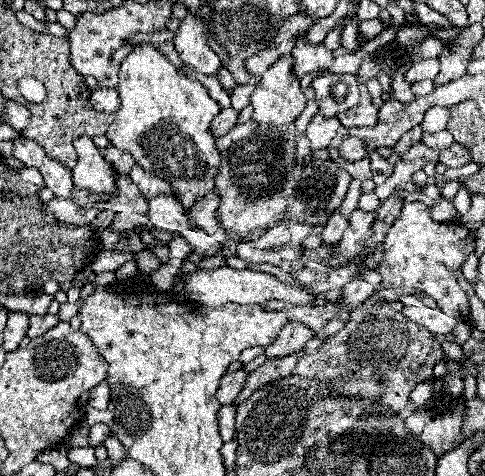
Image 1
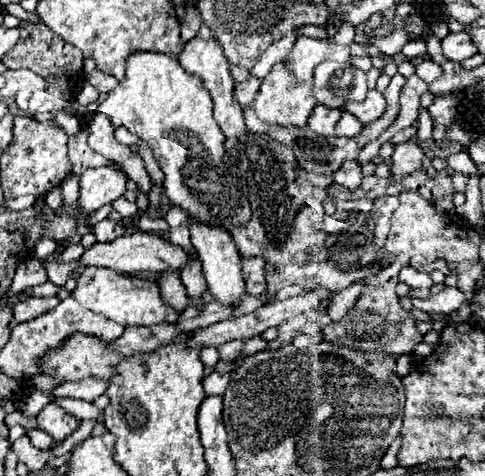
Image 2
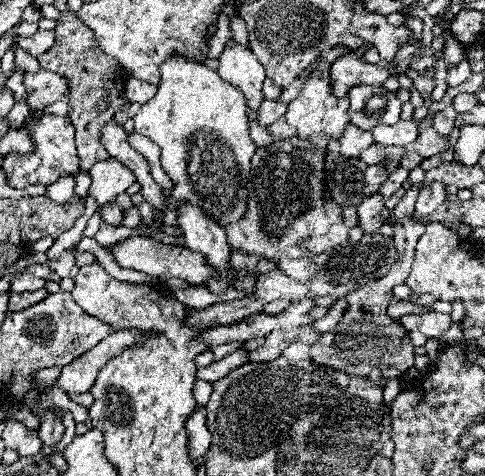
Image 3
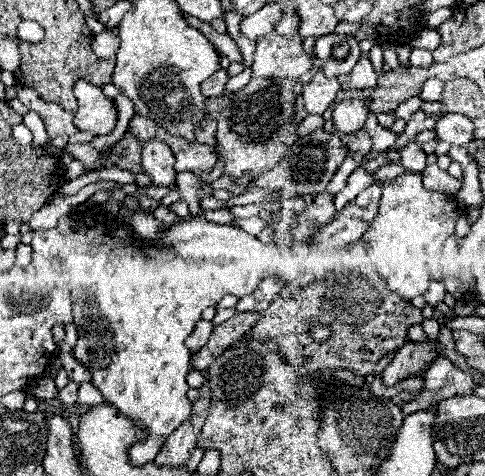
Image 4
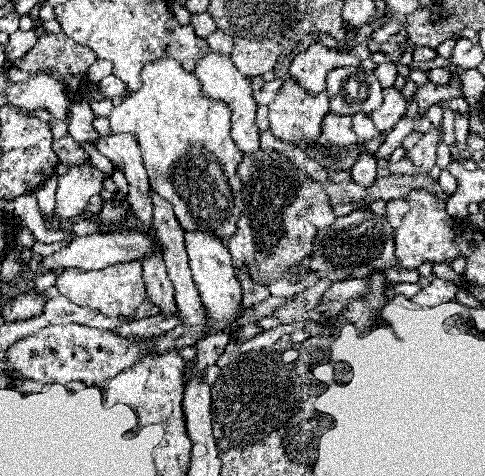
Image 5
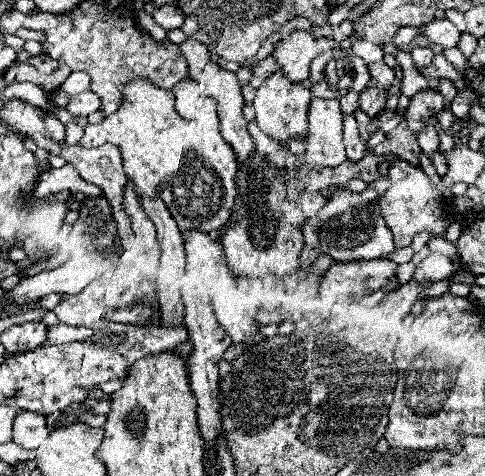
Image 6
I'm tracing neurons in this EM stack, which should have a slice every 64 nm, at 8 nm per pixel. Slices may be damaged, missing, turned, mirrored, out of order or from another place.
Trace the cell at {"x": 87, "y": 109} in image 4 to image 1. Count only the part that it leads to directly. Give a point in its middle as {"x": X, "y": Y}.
{"x": 93, "y": 173}

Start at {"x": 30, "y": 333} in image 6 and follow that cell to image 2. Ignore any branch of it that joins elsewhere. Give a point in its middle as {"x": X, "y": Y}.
{"x": 34, "y": 307}

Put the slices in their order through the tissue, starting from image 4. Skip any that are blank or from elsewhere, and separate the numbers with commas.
4, 1, 3, 2, 5, 6

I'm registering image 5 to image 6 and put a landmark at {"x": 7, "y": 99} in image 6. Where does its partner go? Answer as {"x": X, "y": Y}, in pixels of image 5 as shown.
{"x": 31, "y": 79}

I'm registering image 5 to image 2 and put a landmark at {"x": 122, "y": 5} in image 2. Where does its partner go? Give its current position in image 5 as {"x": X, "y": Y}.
{"x": 135, "y": 10}

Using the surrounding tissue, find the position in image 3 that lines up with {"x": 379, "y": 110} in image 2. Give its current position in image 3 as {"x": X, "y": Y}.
{"x": 411, "y": 138}

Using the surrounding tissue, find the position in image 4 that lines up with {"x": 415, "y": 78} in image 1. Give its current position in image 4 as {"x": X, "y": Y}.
{"x": 417, "y": 48}

